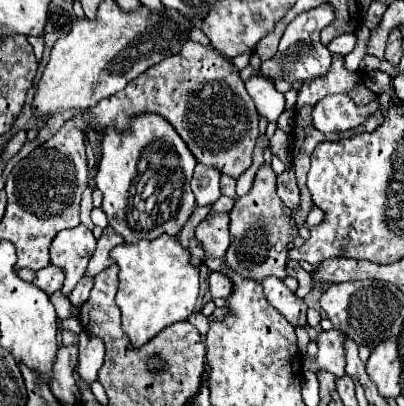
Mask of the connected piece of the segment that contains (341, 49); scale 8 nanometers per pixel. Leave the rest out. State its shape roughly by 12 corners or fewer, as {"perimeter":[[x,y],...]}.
{"perimeter":[[342,34],[330,42],[332,54],[346,56],[354,50],[358,38]]}

